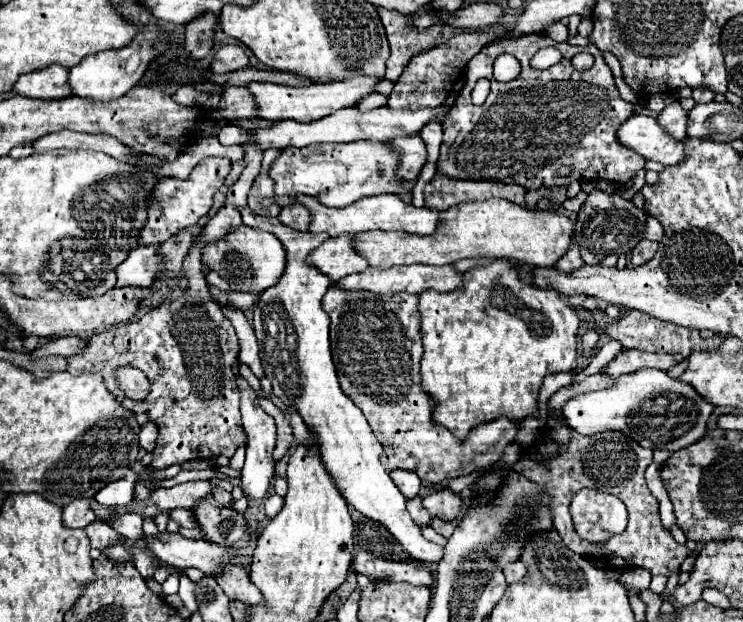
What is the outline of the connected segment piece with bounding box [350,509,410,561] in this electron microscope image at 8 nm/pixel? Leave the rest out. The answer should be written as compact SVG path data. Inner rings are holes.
M350 509L354 521L354 551L368 551L380 559L388 561L410 561L392 535L376 521L364 517L362 513Z

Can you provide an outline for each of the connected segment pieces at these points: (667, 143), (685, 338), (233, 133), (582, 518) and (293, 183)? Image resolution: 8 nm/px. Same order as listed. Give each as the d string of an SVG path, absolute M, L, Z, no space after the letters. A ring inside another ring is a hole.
M632 115L632 119L620 127L620 141L646 159L658 161L662 165L678 165L686 159L686 137L674 139L650 115Z
M630 311L628 315L620 317L614 325L610 325L606 329L606 335L610 335L612 339L618 339L628 349L670 353L670 355L674 355L676 361L682 361L684 357L688 357L694 351L714 349L724 341L722 335L714 335L712 339L702 339L696 329L688 329L688 327L680 327L680 325L674 325L674 323L666 323L666 321L660 321L656 317L650 317L648 313L640 313L640 311Z
M224 125L218 133L218 141L222 145L242 145L246 141L250 141L250 133L244 133L240 127L236 125Z
M580 489L570 501L576 533L586 541L606 541L626 529L628 511L624 503L604 491Z
M352 141L352 143L316 143L308 147L286 147L272 163L270 177L274 179L274 201L278 207L292 207L298 195L318 197L328 207L348 207L350 203L382 193L400 193L410 199L410 187L400 183L394 173L398 155L388 147L388 141Z

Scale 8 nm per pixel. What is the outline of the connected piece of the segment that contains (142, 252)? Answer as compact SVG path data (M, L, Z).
M142 245L128 255L124 263L120 263L116 275L116 285L136 285L136 287L150 287L156 277L160 275L160 265L164 257L158 253L160 245Z

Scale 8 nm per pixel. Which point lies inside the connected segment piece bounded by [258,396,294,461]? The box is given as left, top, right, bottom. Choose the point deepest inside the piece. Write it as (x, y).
(285, 436)

